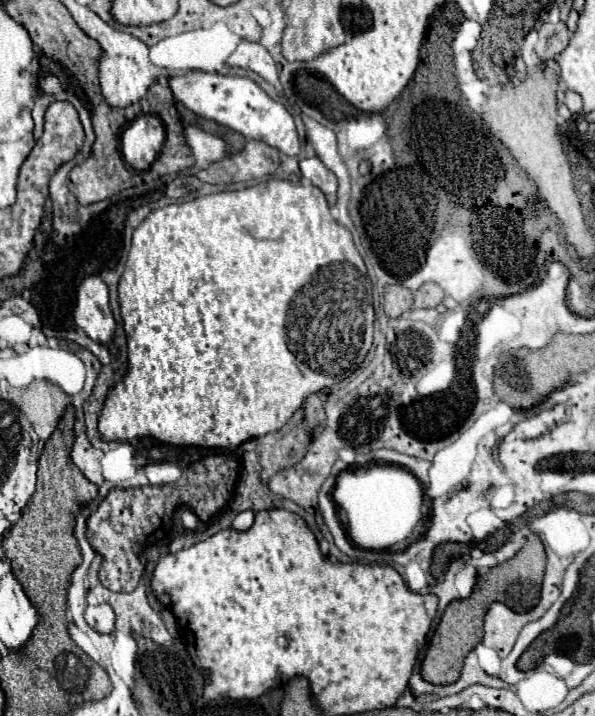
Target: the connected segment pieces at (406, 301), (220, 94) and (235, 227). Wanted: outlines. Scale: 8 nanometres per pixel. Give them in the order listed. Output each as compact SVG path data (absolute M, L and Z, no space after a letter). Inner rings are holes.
M389 286L385 288L385 300L383 300L383 310L389 318L399 318L401 314L409 312L413 308L413 294L411 290L403 286Z
M187 72L183 76L171 78L169 86L173 90L175 100L185 104L197 116L215 120L215 122L243 134L245 138L261 140L261 142L277 148L281 154L297 156L301 152L293 116L285 110L285 106L281 102L269 98L251 78L223 76L223 74L211 74L211 72Z
M269 180L237 192L209 194L151 212L133 232L133 246L119 282L119 304L129 346L129 370L111 390L101 410L99 432L105 440L127 442L131 436L153 436L177 446L237 448L249 438L259 438L279 430L311 394L351 376L365 360L373 342L375 316L371 280L367 278L365 262L353 244L351 232L333 220L325 196L321 196L313 184L303 186L287 180Z

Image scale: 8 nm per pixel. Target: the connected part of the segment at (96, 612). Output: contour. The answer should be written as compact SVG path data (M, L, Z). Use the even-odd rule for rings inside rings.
M109 604L87 606L85 620L99 634L111 634L111 632L115 632L115 612L111 610Z

